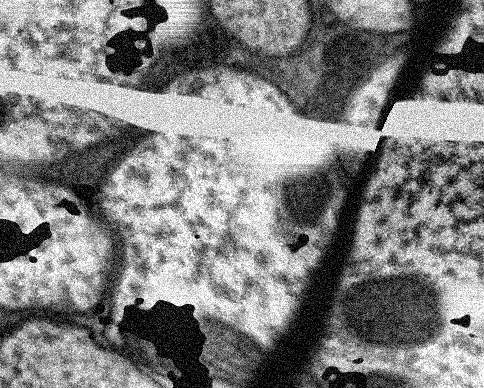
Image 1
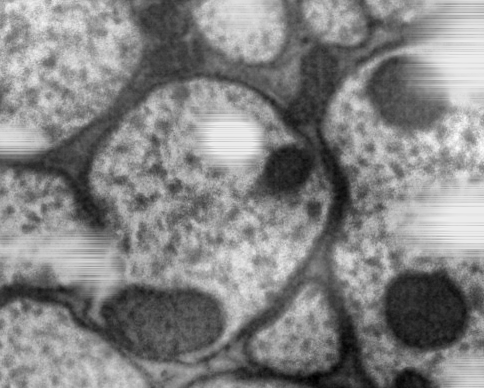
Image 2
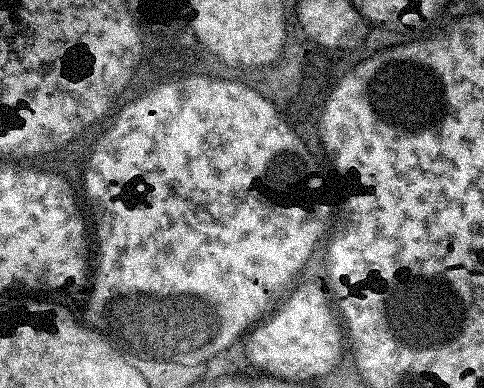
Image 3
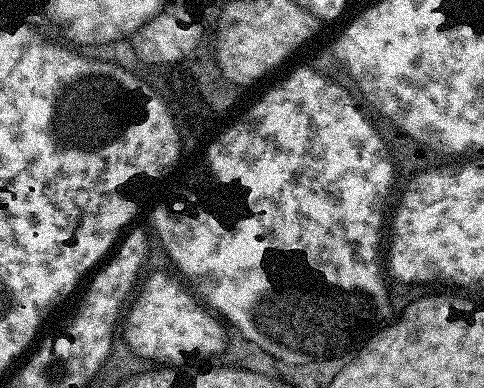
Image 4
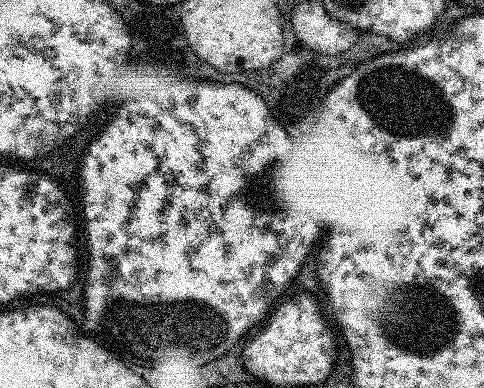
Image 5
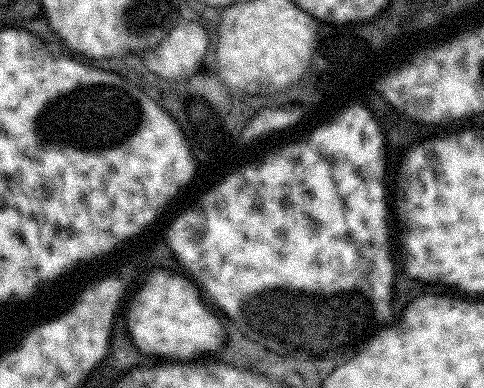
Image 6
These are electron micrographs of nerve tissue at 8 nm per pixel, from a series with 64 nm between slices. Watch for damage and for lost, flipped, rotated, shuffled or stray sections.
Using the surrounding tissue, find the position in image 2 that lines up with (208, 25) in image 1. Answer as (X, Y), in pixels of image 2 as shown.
(192, 36)

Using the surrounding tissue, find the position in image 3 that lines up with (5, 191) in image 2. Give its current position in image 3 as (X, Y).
(5, 191)

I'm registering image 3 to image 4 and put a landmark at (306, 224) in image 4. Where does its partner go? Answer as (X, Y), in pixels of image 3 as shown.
(163, 238)

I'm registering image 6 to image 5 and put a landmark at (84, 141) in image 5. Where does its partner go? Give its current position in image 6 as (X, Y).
(376, 108)

